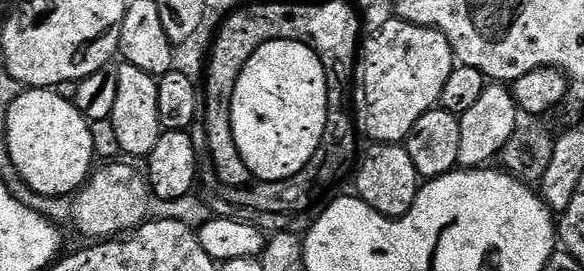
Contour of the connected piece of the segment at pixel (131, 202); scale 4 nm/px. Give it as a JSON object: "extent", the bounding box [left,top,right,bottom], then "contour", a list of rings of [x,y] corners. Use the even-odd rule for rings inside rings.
{"extent":[25,163,151,239],"contour":[[[121,163],[102,164],[105,166],[101,170],[98,168],[81,186],[74,201],[65,201],[65,205],[56,200],[41,201],[41,193],[38,197],[33,197],[33,192],[29,193],[32,189],[30,186],[25,189],[25,205],[41,213],[58,227],[66,227],[65,225],[74,221],[79,232],[93,237],[89,239],[113,239],[118,235],[128,234],[150,216],[151,190],[148,180],[142,174],[140,177],[131,166],[117,164]]]}

